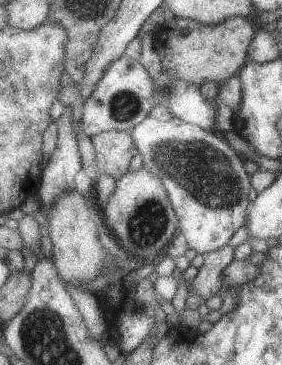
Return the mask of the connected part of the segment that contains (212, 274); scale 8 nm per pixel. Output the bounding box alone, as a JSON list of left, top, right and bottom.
[189,244,234,300]

